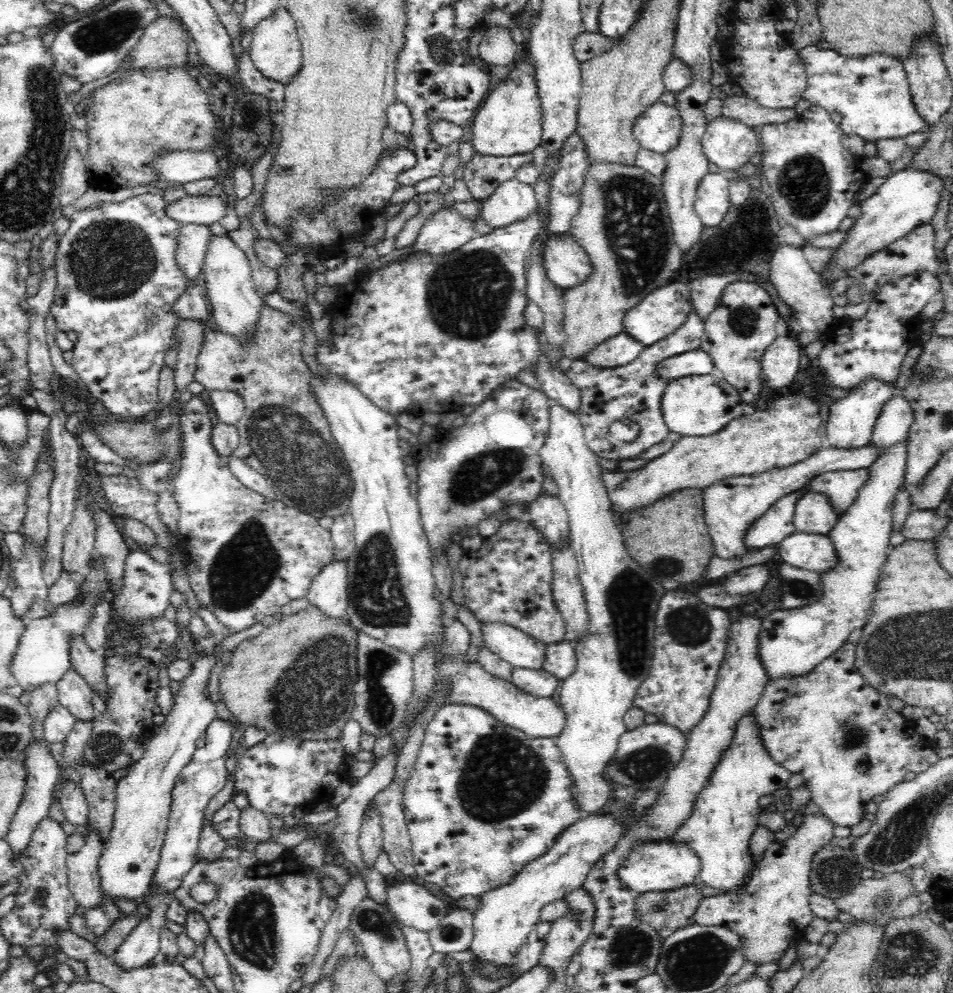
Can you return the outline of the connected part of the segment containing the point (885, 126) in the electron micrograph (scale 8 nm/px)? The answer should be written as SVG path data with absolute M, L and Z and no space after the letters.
M817 45L800 49L798 55L807 75L803 98L838 118L843 134L875 143L930 131L914 107L904 64L896 57L874 53L850 58L834 50L822 50Z

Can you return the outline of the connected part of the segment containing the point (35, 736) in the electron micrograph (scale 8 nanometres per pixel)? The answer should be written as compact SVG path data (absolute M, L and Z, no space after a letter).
M56 683L36 686L30 690L30 701L27 705L33 722L31 726L32 741L41 741L44 734L43 722L52 707L59 703Z

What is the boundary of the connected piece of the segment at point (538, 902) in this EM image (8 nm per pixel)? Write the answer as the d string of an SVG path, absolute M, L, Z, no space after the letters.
M592 813L581 817L561 832L544 854L528 862L508 884L484 893L473 913L474 938L469 948L473 963L498 971L514 968L520 946L524 946L528 934L538 924L540 909L563 899L567 892L582 887L595 862L615 848L622 834L622 822L610 814Z

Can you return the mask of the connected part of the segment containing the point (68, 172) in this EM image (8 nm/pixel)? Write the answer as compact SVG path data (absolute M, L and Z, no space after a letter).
M72 148L66 157L63 173L61 176L61 193L59 196L60 206L74 204L78 198L86 192L90 185L86 169L84 169L84 157Z

